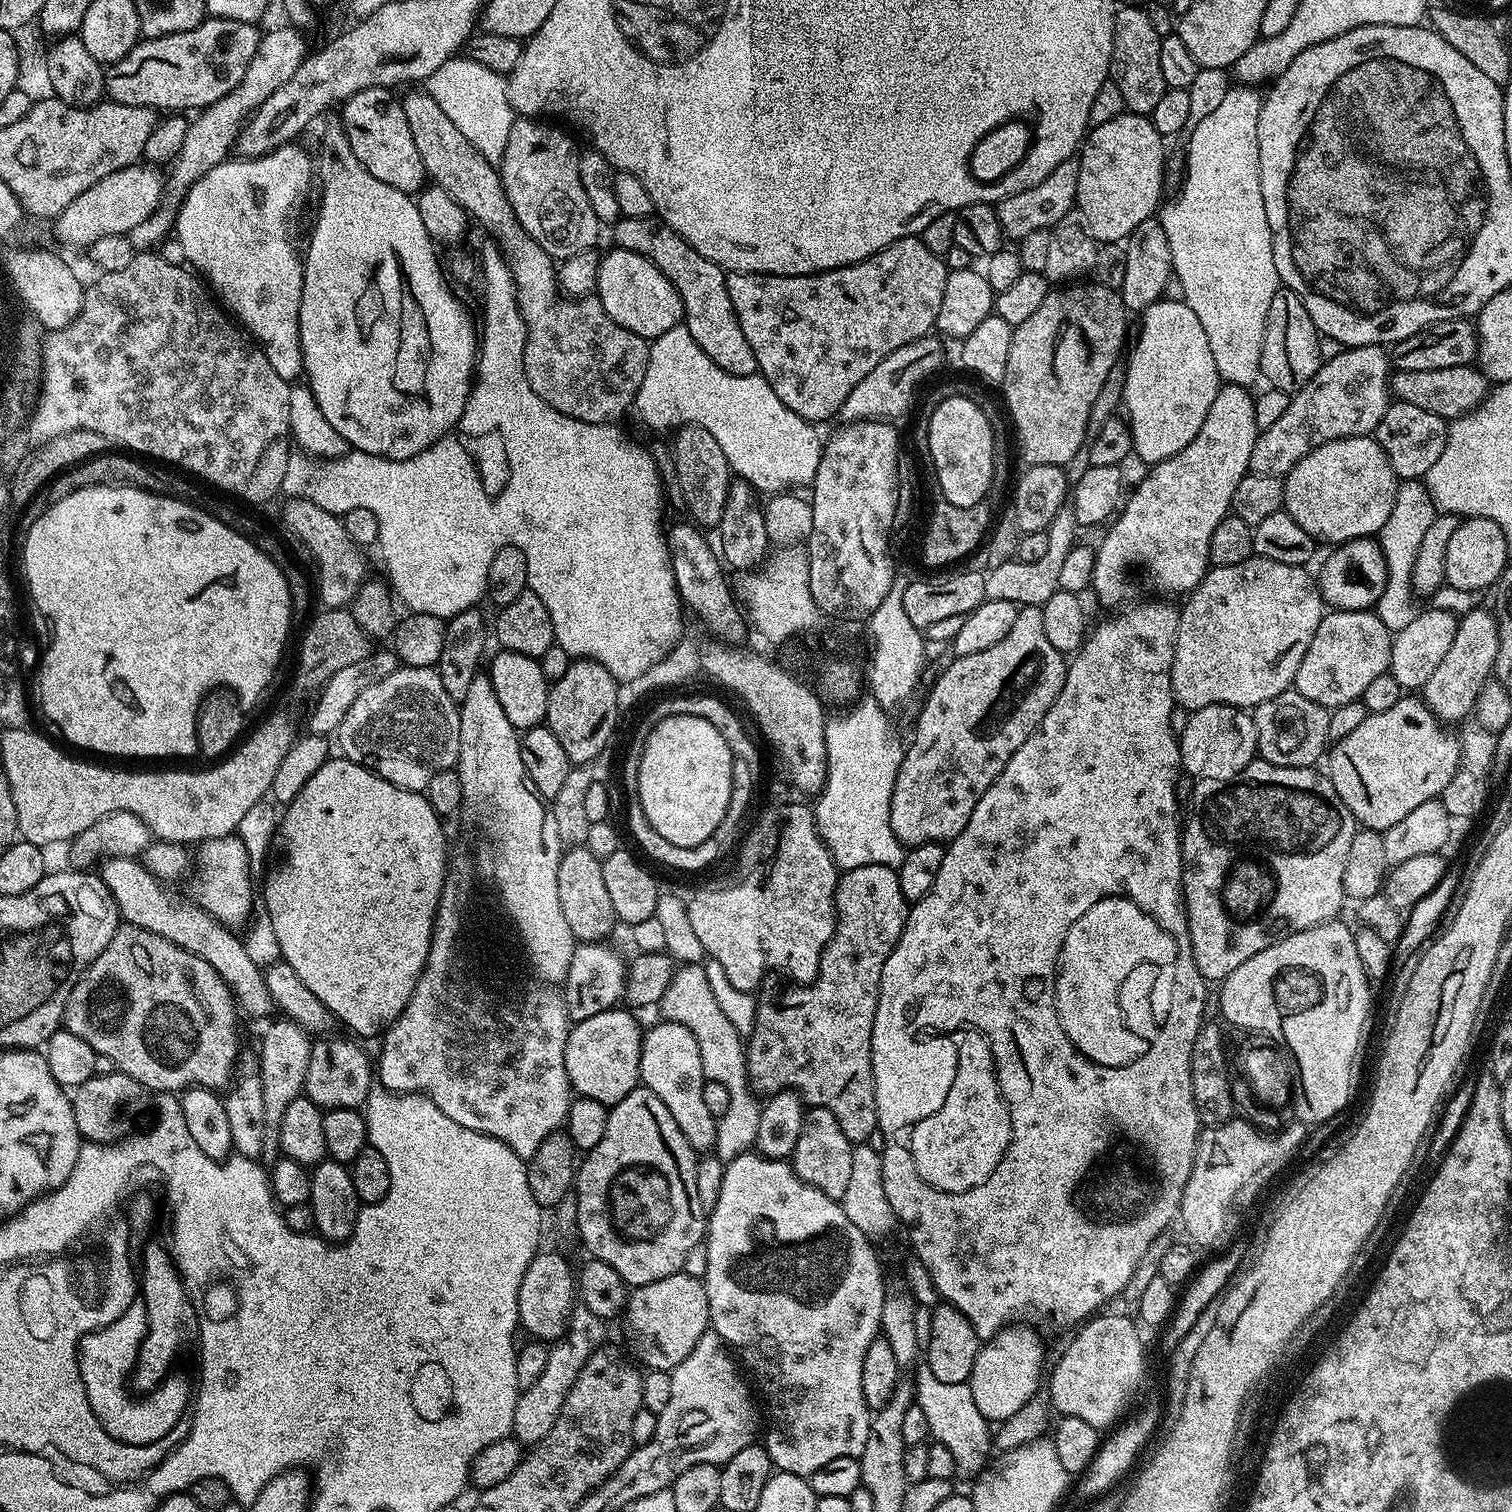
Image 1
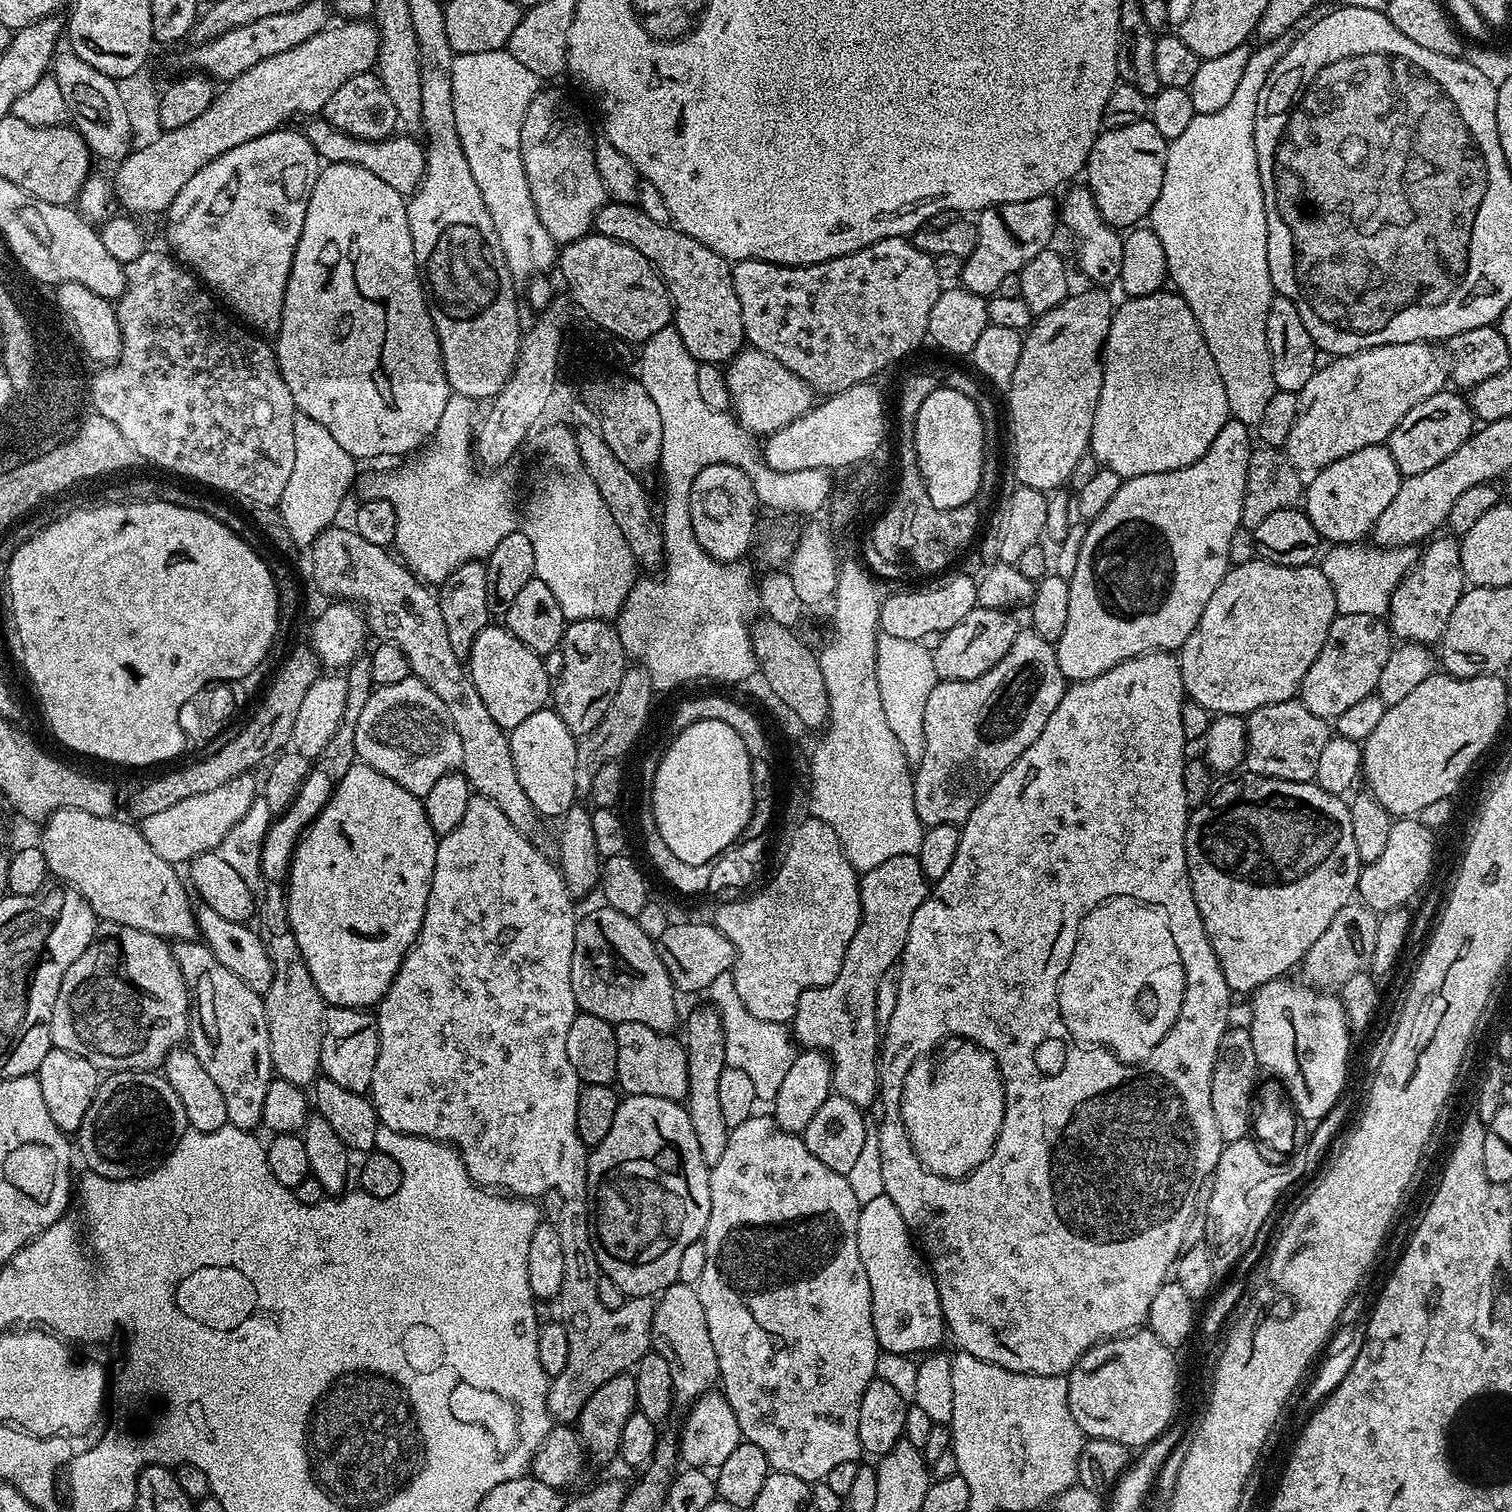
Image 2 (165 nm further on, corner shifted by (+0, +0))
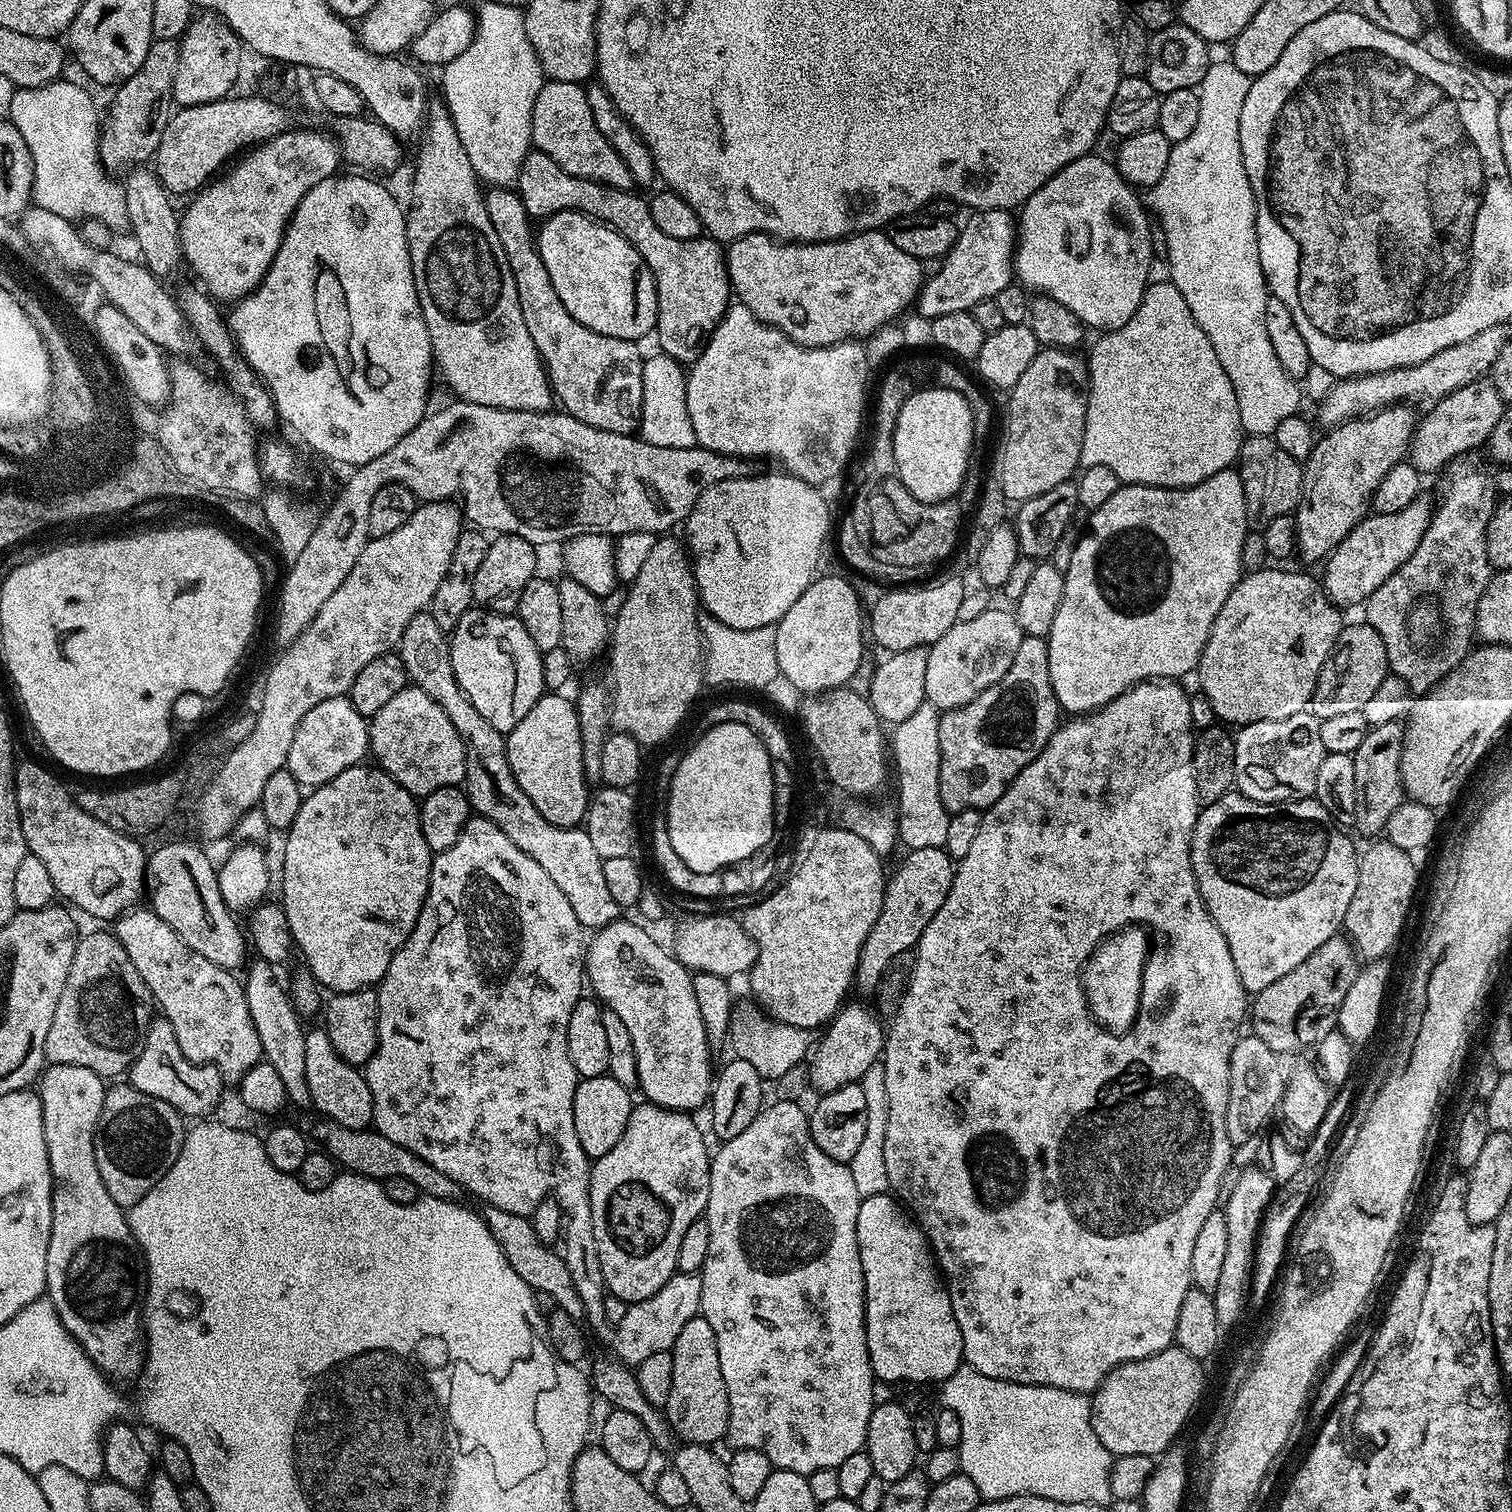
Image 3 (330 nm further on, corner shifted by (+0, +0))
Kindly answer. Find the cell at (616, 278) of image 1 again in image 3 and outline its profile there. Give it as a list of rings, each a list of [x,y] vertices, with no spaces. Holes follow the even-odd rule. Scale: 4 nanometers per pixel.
[[[556,212],[541,224],[544,225],[541,228],[539,225],[534,236],[536,248],[550,274],[550,282],[554,282],[558,298],[562,298],[562,306],[566,306],[582,326],[598,334],[643,341],[643,336],[647,332],[649,335],[656,327],[656,283],[638,250],[634,250],[634,246],[630,246],[630,242],[626,242],[626,238],[619,236],[613,228],[599,224],[581,212]]]

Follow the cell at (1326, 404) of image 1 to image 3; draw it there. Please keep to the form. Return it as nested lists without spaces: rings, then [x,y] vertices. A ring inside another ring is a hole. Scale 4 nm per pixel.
[[[1495,324],[1486,330],[1478,330],[1478,334],[1473,334],[1471,338],[1466,338],[1454,346],[1446,346],[1424,362],[1405,368],[1337,379],[1333,388],[1318,400],[1320,420],[1324,426],[1335,426],[1343,420],[1367,416],[1377,408],[1387,408],[1389,404],[1413,402],[1412,400],[1418,399],[1419,396],[1425,396],[1428,402],[1435,402],[1470,382],[1487,377],[1492,371],[1492,363],[1498,356],[1498,350],[1509,343],[1510,336],[1506,329],[1504,324]]]

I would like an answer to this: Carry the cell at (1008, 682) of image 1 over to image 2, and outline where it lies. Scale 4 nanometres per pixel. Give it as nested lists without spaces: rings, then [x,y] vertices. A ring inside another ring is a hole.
[[[1031,630],[1017,631],[1014,646],[1010,646],[1006,658],[1002,658],[1002,662],[998,662],[998,666],[986,670],[986,674],[969,680],[940,680],[934,686],[934,690],[930,690],[930,699],[926,702],[926,750],[922,754],[919,764],[915,765],[912,777],[914,808],[917,811],[917,818],[921,820],[922,824],[928,828],[942,826],[943,824],[963,825],[964,820],[970,818],[974,806],[978,806],[980,799],[988,793],[990,786],[994,786],[994,782],[998,782],[998,778],[1002,778],[1002,774],[1006,774],[1006,770],[1010,770],[1012,763],[1036,741],[1038,734],[1042,734],[1042,729],[1046,727],[1050,714],[1054,714],[1058,702],[1062,702],[1065,691],[1066,681],[1058,666],[1055,647],[1050,642],[1046,642],[1046,638],[1042,638]]]

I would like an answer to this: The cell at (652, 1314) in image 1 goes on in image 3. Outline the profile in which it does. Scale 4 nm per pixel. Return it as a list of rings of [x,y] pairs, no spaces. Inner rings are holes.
[[[701,1315],[690,1318],[671,1353],[674,1383],[670,1386],[666,1415],[673,1433],[690,1444],[712,1446],[715,1440],[723,1441],[728,1434],[728,1395],[726,1382],[722,1382],[722,1366],[718,1363],[718,1342],[710,1322]]]

